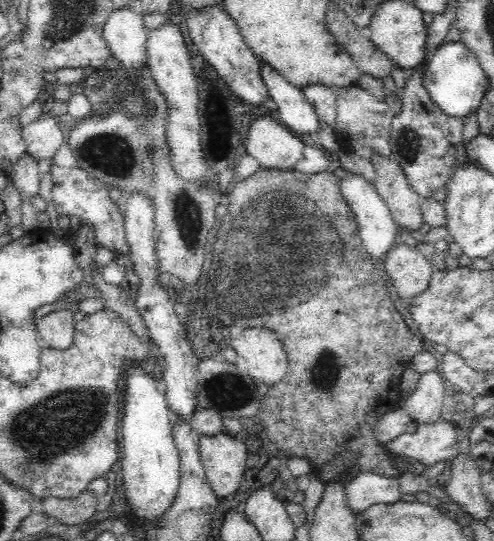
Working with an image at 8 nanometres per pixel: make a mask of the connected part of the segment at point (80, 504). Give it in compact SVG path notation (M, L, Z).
M84 490L78 497L62 499L47 497L42 503L42 509L52 521L60 520L68 523L81 524L92 518L93 510L98 503L98 496L91 490Z

